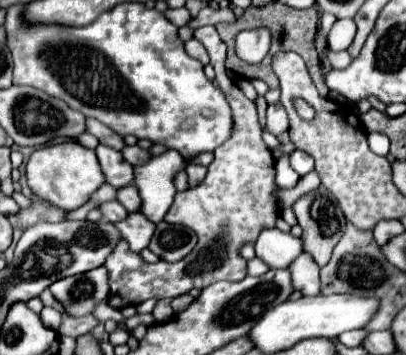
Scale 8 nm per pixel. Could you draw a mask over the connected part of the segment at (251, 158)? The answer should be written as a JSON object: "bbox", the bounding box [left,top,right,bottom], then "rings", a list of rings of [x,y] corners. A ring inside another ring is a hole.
{"bbox":[105,27,279,309],"rings":[[[215,27],[195,29],[195,39],[201,41],[211,57],[215,69],[215,79],[227,103],[233,111],[233,133],[229,141],[219,145],[213,153],[215,159],[207,167],[207,175],[201,185],[177,192],[174,201],[164,217],[171,225],[191,227],[199,241],[189,253],[189,257],[177,263],[145,263],[137,253],[131,253],[127,243],[121,239],[113,249],[113,255],[107,257],[105,267],[109,271],[109,305],[115,309],[137,305],[145,299],[161,297],[179,297],[191,289],[205,289],[215,281],[241,281],[247,275],[247,261],[239,255],[239,249],[245,243],[255,243],[259,233],[265,227],[275,227],[279,219],[279,187],[275,183],[275,157],[265,145],[261,125],[257,123],[255,103],[249,101],[235,81],[225,71],[225,43],[217,35]],[[161,283],[161,287],[157,285]]]}

